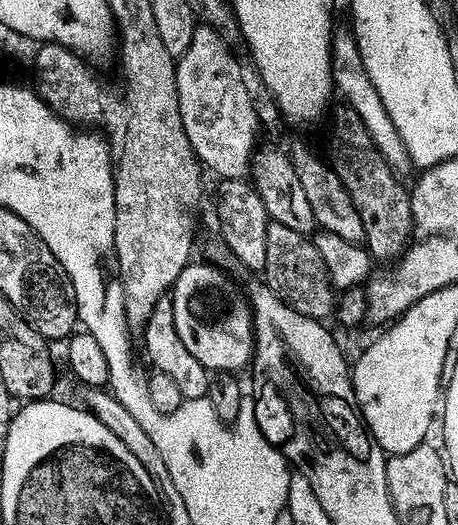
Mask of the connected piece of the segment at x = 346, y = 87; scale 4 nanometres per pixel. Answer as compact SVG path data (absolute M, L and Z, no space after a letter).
M349 28L333 29L332 37L332 79L335 89L346 98L345 102L349 109L358 113L359 118L366 126L366 130L374 140L375 146L382 156L387 160L397 175L405 176L410 170L413 171L414 165L412 157L406 150L406 146L401 136L398 135L398 130L394 126L394 122L390 119L390 114L386 112L382 98L378 95L377 89L374 88L373 82L369 78L369 74L362 64L361 53L358 52L358 46L355 38L355 33Z

